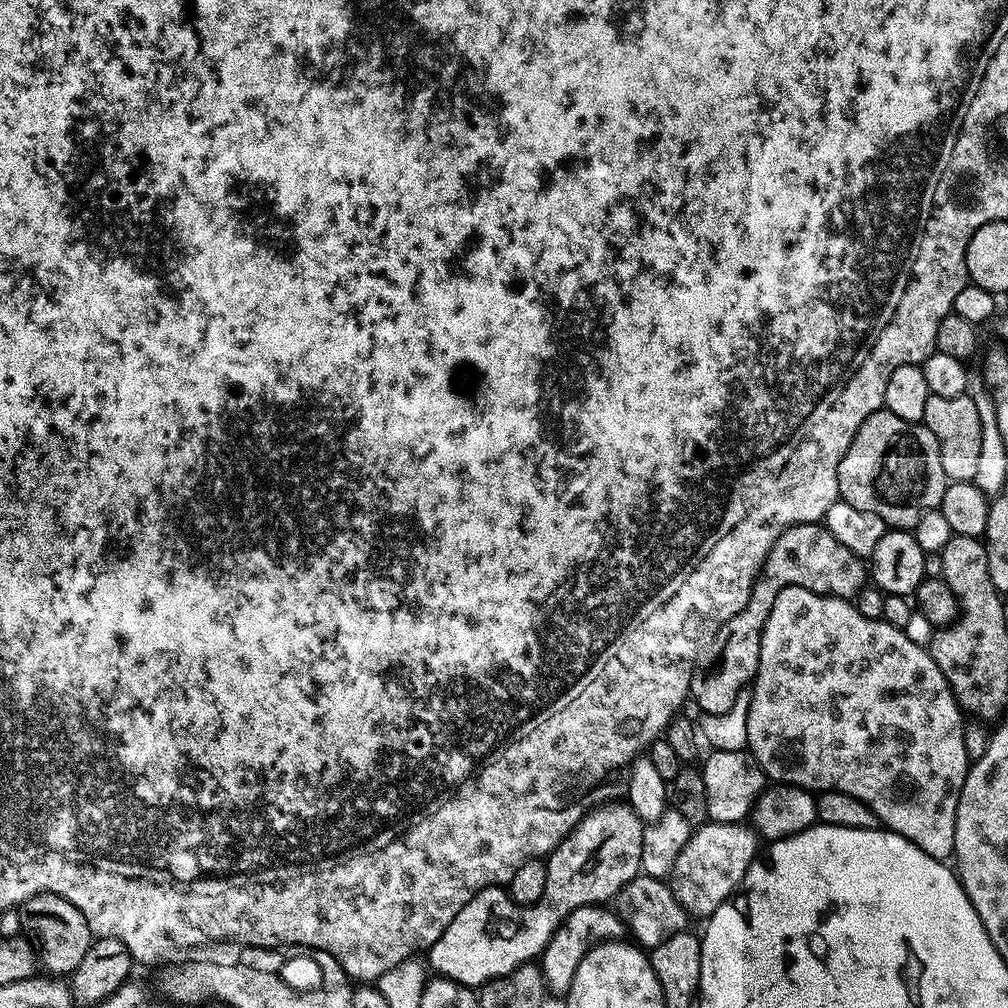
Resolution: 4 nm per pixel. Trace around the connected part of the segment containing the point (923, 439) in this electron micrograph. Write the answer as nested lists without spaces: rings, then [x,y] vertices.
[[[887,410],[870,414],[870,418],[862,422],[858,434],[854,434],[854,442],[850,442],[850,450],[846,450],[842,462],[838,462],[840,499],[850,502],[850,506],[858,510],[870,510],[870,514],[878,514],[878,518],[882,518],[892,530],[915,529],[924,512],[939,509],[949,483],[942,466],[942,454],[938,450],[938,438],[930,434],[923,422],[906,422],[898,418],[898,414]]]

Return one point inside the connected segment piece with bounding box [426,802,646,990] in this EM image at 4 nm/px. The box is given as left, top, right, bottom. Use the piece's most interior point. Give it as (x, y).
(490, 937)

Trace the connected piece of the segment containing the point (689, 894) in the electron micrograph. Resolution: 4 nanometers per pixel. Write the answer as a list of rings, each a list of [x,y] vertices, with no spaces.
[[[747,823],[701,824],[682,848],[678,862],[672,867],[670,885],[678,902],[693,917],[707,918],[722,902],[731,900],[748,873],[752,861],[757,859],[756,847],[762,844],[761,837]]]

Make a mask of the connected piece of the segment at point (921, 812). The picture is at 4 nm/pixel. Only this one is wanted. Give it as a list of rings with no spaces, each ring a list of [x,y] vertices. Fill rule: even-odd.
[[[790,586],[783,588],[778,598],[774,598],[774,606],[770,606],[770,614],[766,618],[766,626],[762,634],[762,654],[758,662],[756,679],[752,681],[750,687],[752,697],[746,718],[747,751],[751,752],[752,757],[760,763],[760,769],[769,781],[807,788],[813,794],[822,792],[850,794],[866,802],[887,831],[897,832],[902,838],[914,842],[914,846],[930,854],[930,858],[947,861],[952,856],[958,798],[962,794],[962,786],[966,782],[966,774],[970,767],[968,744],[964,741],[966,716],[956,701],[952,688],[946,682],[942,670],[938,670],[938,662],[934,662],[932,653],[927,647],[912,642],[904,633],[904,629],[890,626],[883,618],[879,620],[862,618],[862,614],[858,614],[856,605],[851,599],[842,596],[823,596],[802,586]]]

